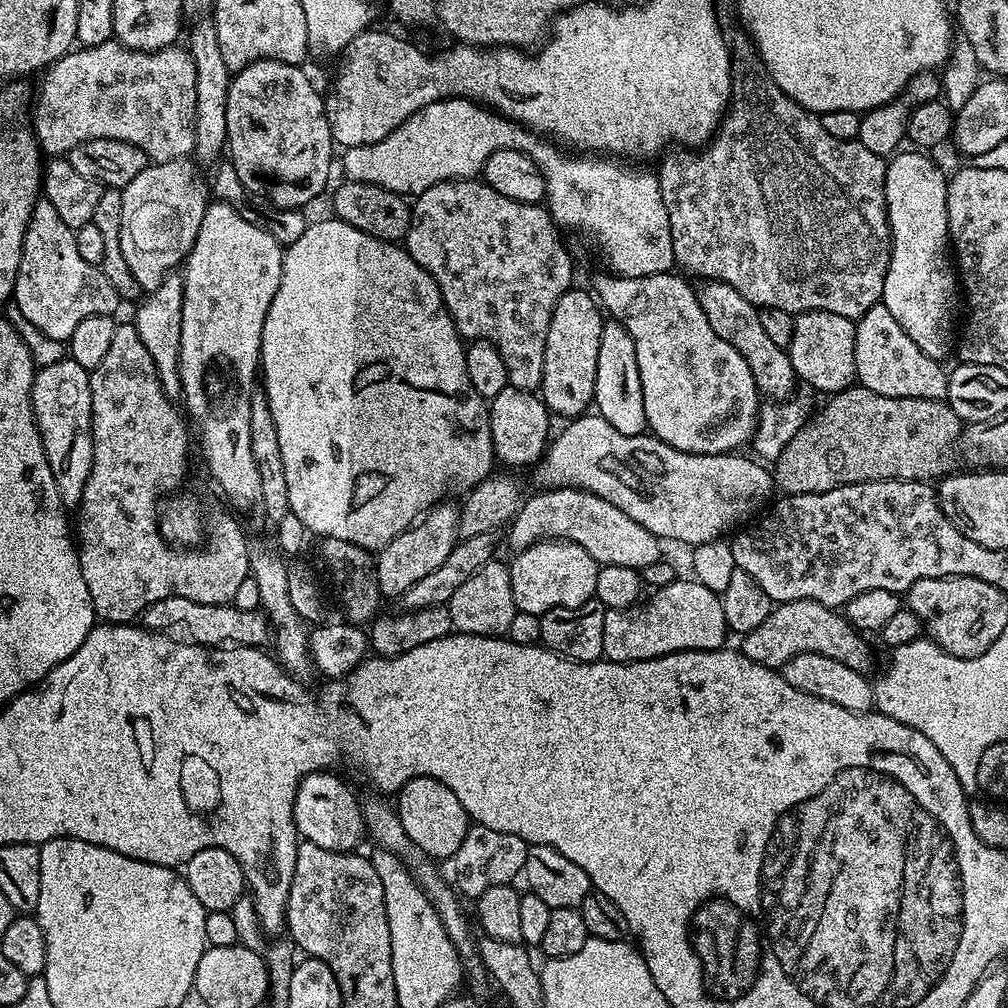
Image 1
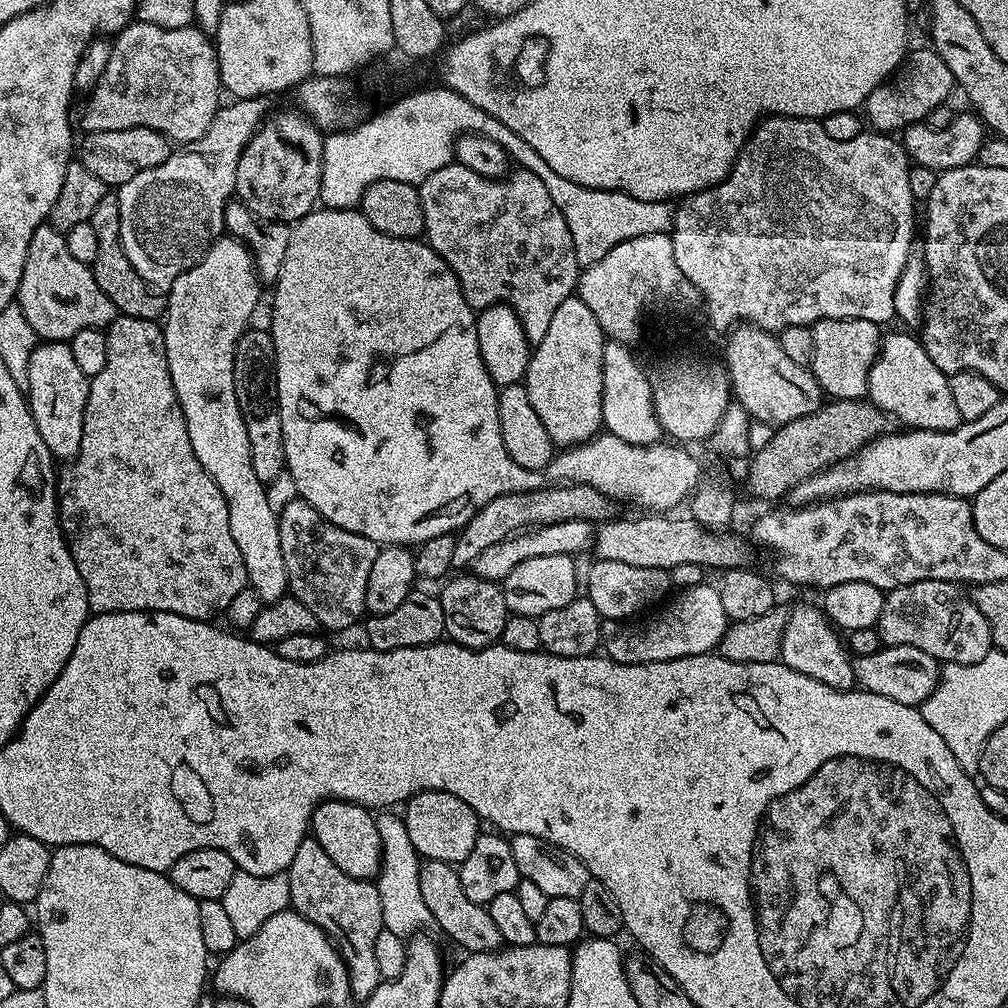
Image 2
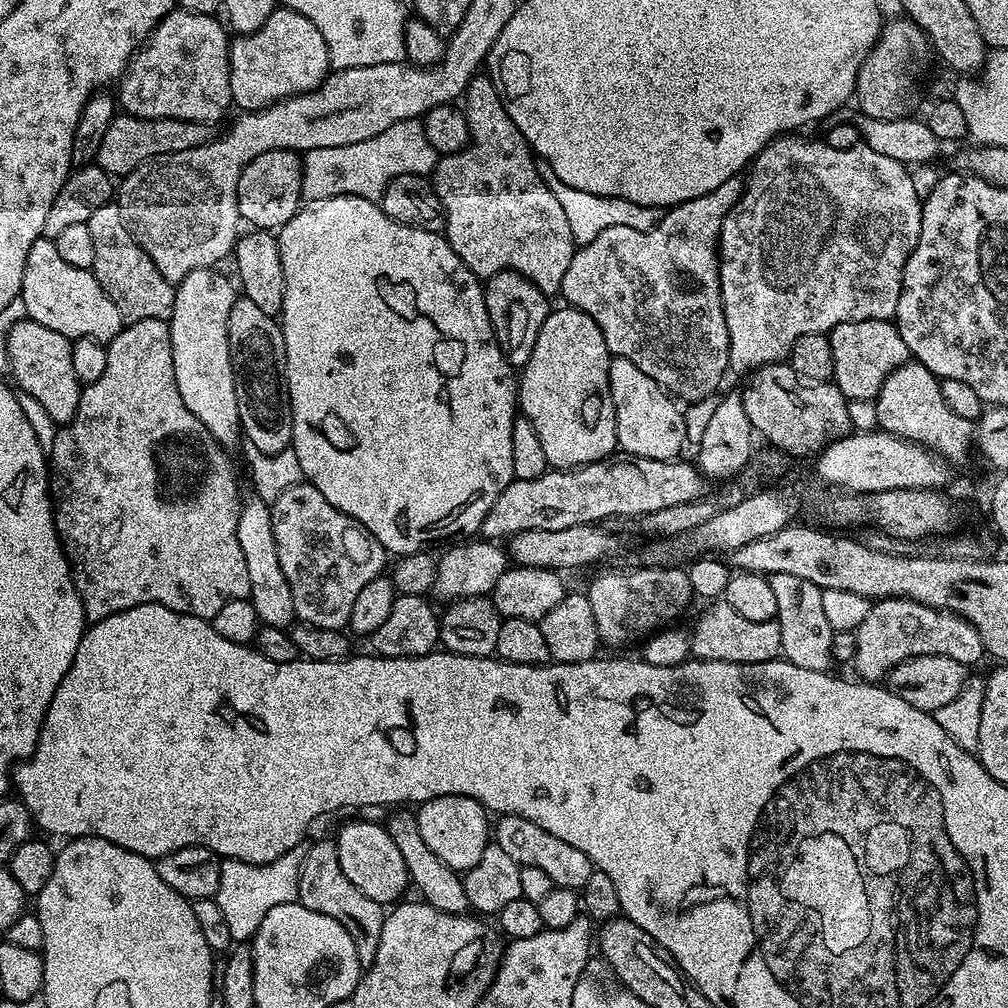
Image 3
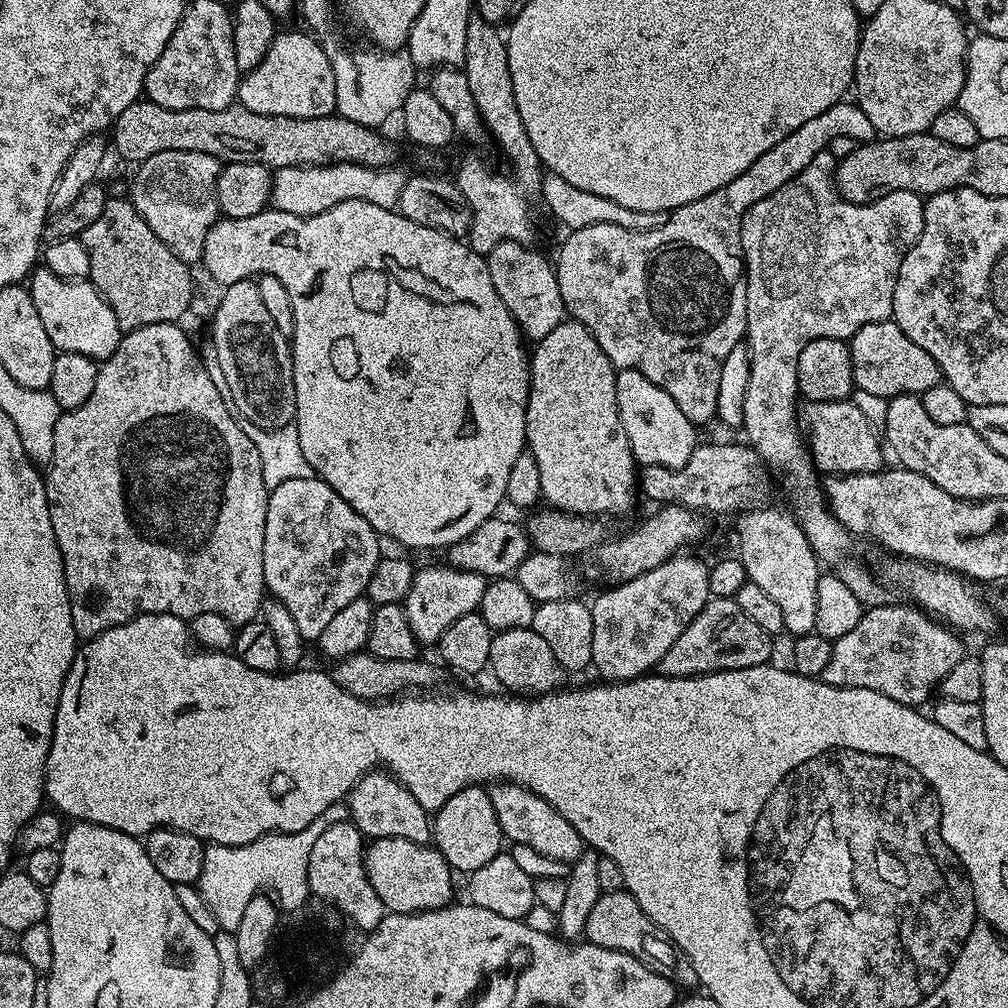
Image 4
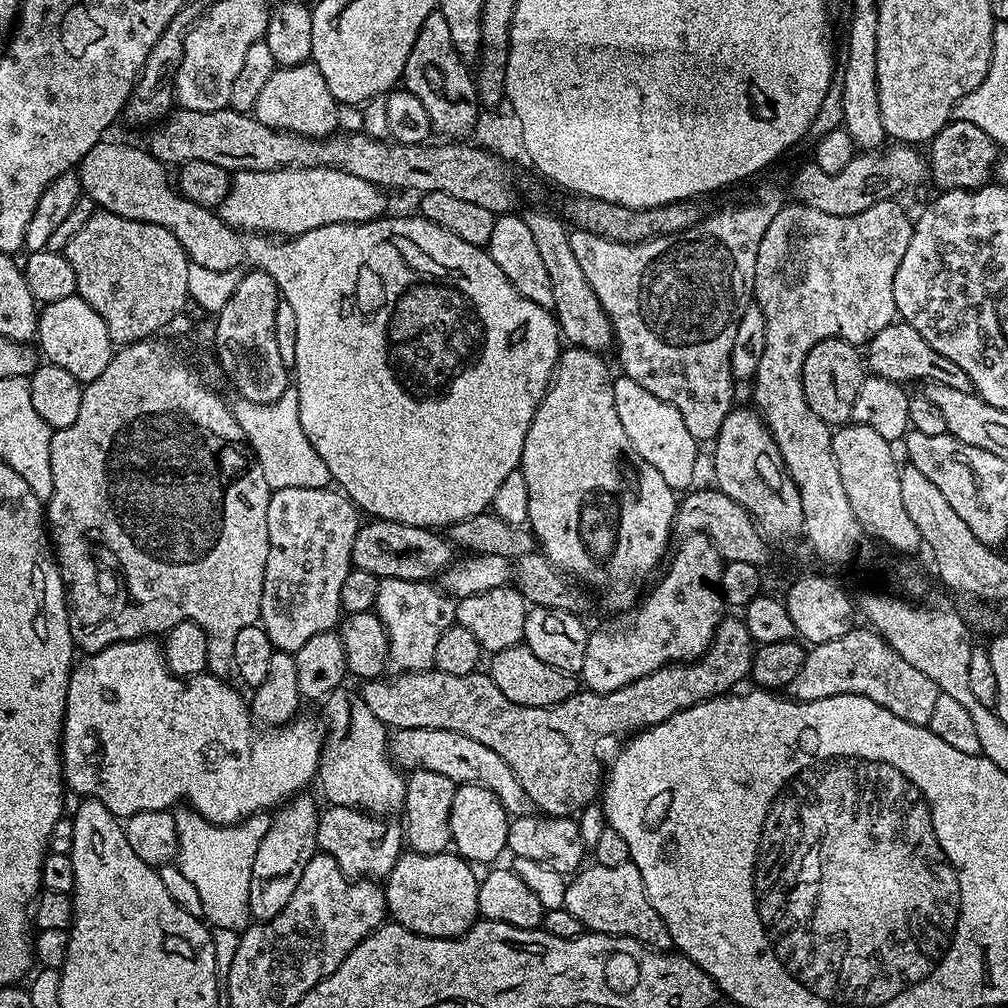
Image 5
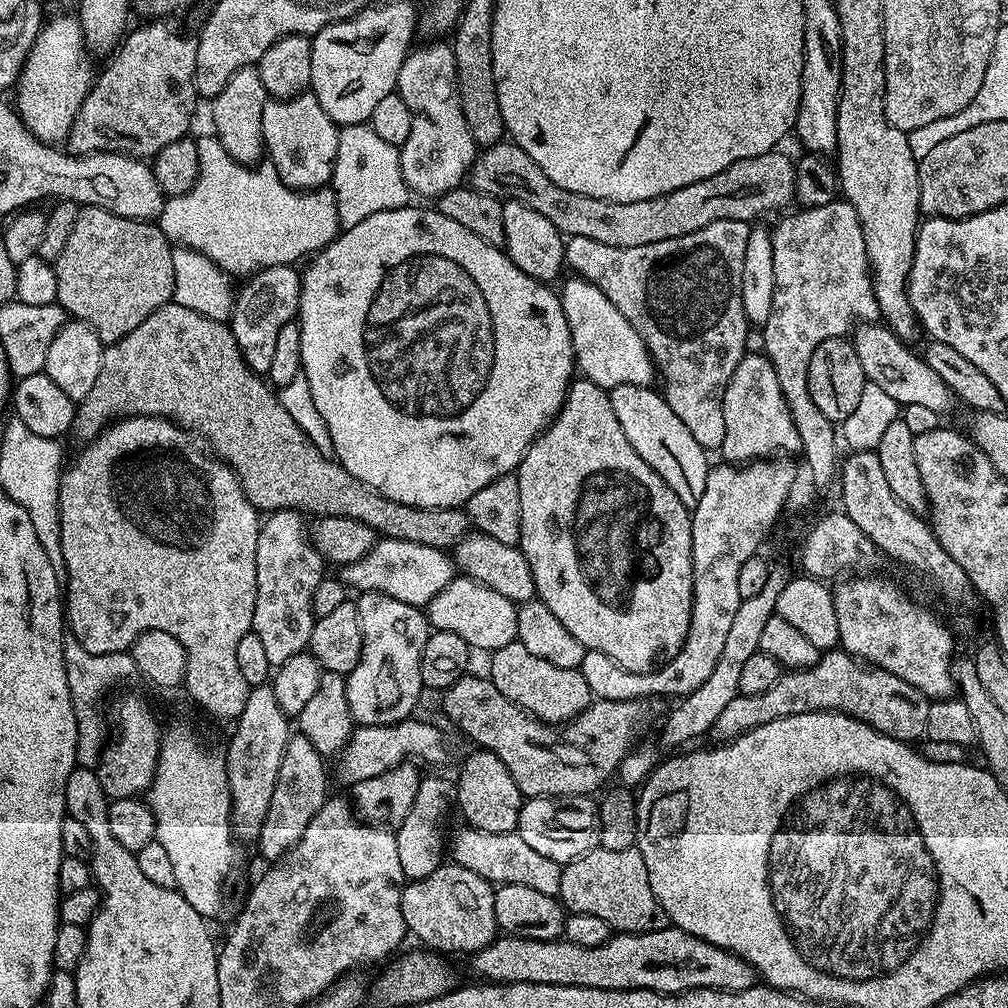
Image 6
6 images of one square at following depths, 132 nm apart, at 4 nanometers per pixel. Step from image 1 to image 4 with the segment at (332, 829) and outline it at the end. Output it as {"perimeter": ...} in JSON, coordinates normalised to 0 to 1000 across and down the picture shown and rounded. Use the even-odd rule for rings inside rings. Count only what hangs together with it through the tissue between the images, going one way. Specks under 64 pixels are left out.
{"perimeter":[[[379,831],[369,833],[361,847],[361,862],[365,868],[367,879],[375,891],[379,891],[385,905],[426,905],[432,901],[442,901],[449,896],[448,869],[450,862],[438,851],[438,847],[431,839],[407,835],[403,831]]]}

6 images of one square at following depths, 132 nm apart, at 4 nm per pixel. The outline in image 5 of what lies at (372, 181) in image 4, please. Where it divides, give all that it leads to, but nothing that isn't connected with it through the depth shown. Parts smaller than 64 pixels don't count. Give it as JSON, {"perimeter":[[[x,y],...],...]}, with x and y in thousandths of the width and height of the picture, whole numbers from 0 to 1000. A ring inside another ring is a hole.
{"perimeter":[[[272,167],[255,171],[235,171],[229,176],[224,196],[218,202],[216,213],[230,226],[247,232],[271,232],[289,236],[304,232],[304,228],[315,228],[315,224],[328,222],[358,222],[376,218],[386,209],[380,189],[363,177],[351,177],[334,167]]]}

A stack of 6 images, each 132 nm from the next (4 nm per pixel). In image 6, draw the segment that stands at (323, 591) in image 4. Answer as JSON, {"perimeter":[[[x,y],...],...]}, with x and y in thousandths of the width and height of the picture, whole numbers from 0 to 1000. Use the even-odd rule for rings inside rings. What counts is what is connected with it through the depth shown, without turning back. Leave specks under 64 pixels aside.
{"perimeter":[[[282,504],[279,508],[267,508],[258,521],[256,530],[256,546],[254,547],[254,564],[256,565],[256,581],[252,593],[252,613],[250,626],[256,629],[264,648],[264,654],[272,661],[284,658],[292,649],[303,646],[308,637],[310,622],[314,612],[310,607],[312,585],[323,573],[323,557],[315,550],[313,540],[308,535],[308,520],[299,509],[292,504]]]}

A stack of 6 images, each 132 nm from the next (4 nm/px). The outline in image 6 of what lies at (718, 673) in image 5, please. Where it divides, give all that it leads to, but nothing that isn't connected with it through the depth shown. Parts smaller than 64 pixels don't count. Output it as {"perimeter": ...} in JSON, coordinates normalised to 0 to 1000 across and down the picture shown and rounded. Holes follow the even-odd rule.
{"perimeter":[[[462,669],[454,677],[439,684],[440,706],[469,734],[473,743],[488,746],[506,764],[506,772],[514,780],[517,791],[529,790],[587,790],[594,787],[603,773],[610,771],[614,758],[623,745],[636,733],[635,726],[643,722],[647,714],[648,695],[643,692],[633,694],[592,694],[588,693],[583,703],[564,714],[559,721],[540,718],[531,714],[526,707],[518,705],[506,696],[502,688],[494,685],[487,675],[479,670]]]}

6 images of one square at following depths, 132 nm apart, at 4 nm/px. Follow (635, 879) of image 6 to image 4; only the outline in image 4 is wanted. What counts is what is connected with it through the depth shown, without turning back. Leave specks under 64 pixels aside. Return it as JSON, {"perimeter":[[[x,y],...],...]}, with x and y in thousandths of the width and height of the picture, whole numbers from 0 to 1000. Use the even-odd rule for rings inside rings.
{"perimeter":[[[621,883],[595,886],[593,895],[589,895],[589,903],[585,903],[585,911],[581,911],[578,932],[589,938],[615,942],[633,950],[638,956],[643,956],[645,962],[657,966],[657,970],[676,981],[689,981],[693,977],[694,971],[685,950],[681,950],[681,946],[639,906],[637,899],[633,899],[631,892]]]}

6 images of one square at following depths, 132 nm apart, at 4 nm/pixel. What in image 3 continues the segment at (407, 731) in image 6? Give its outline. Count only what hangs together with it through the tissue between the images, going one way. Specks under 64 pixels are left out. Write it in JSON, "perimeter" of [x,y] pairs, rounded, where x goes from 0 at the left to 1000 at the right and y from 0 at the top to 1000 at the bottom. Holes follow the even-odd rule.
{"perimeter":[[[500,808],[496,813],[490,817],[490,836],[498,839],[506,851],[517,861],[531,859],[534,863],[539,863],[547,871],[549,878],[553,881],[569,881],[577,883],[581,875],[585,875],[585,867],[589,864],[589,859],[577,843],[572,843],[570,839],[565,839],[565,835],[558,835],[558,831],[550,831],[550,827],[538,823],[526,812]]]}

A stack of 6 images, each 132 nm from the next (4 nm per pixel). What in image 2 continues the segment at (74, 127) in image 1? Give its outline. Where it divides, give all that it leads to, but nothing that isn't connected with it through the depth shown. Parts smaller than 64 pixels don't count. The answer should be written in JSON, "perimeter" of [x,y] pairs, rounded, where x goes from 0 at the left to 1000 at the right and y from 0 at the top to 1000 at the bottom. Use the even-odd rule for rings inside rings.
{"perimeter":[[[136,19],[114,33],[109,62],[105,62],[105,69],[101,77],[97,77],[88,95],[91,96],[84,101],[83,112],[80,115],[78,112],[77,115],[78,126],[80,123],[84,132],[148,127],[157,129],[172,141],[187,143],[204,133],[208,121],[212,121],[214,110],[220,106],[214,45],[208,39],[207,33],[199,32],[194,26],[162,28]]]}

